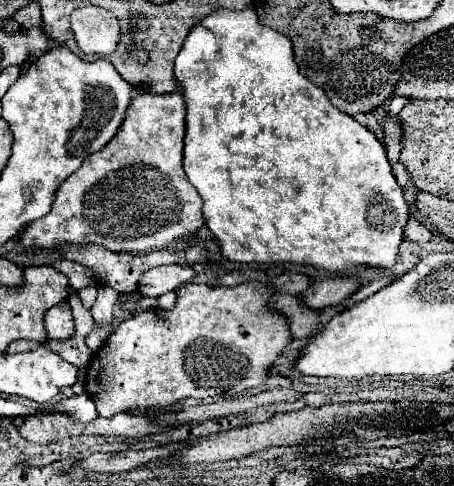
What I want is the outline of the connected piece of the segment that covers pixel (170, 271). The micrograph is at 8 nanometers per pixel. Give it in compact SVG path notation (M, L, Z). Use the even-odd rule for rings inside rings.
M178 265L158 267L142 275L142 283L138 283L138 291L148 297L158 297L162 293L176 291L190 281L194 281L194 269L186 269Z

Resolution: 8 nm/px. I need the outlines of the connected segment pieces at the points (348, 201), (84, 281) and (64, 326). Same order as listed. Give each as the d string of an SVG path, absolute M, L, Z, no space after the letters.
M254 7L242 11L232 9L214 9L206 15L186 37L174 65L174 75L180 85L180 95L186 101L186 137L184 137L184 171L188 181L198 189L200 197L204 199L202 215L208 229L216 235L222 247L222 255L230 261L242 263L308 263L318 269L336 271L336 273L356 273L362 265L370 267L392 267L396 263L396 253L404 237L404 225L408 219L408 205L396 177L392 175L392 167L386 157L386 147L382 141L376 139L372 131L356 123L354 117L338 111L326 93L320 87L314 87L310 79L300 75L298 65L294 61L294 49L286 35L278 35L278 31L264 27L254 13Z
M64 259L50 266L65 274L69 279L70 286L75 291L79 291L86 286L98 286L96 285L96 279L94 279L94 272L91 269L82 267L82 265Z
M60 301L44 315L44 327L48 331L48 339L70 339L74 335L74 319L68 301Z

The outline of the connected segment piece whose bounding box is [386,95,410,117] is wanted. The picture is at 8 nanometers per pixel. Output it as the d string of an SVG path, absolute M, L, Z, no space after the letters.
M394 95L394 97L388 101L388 113L386 113L386 115L394 115L394 117L398 117L400 109L402 109L408 101L410 101L410 99L406 99L406 97L402 97L402 95Z

